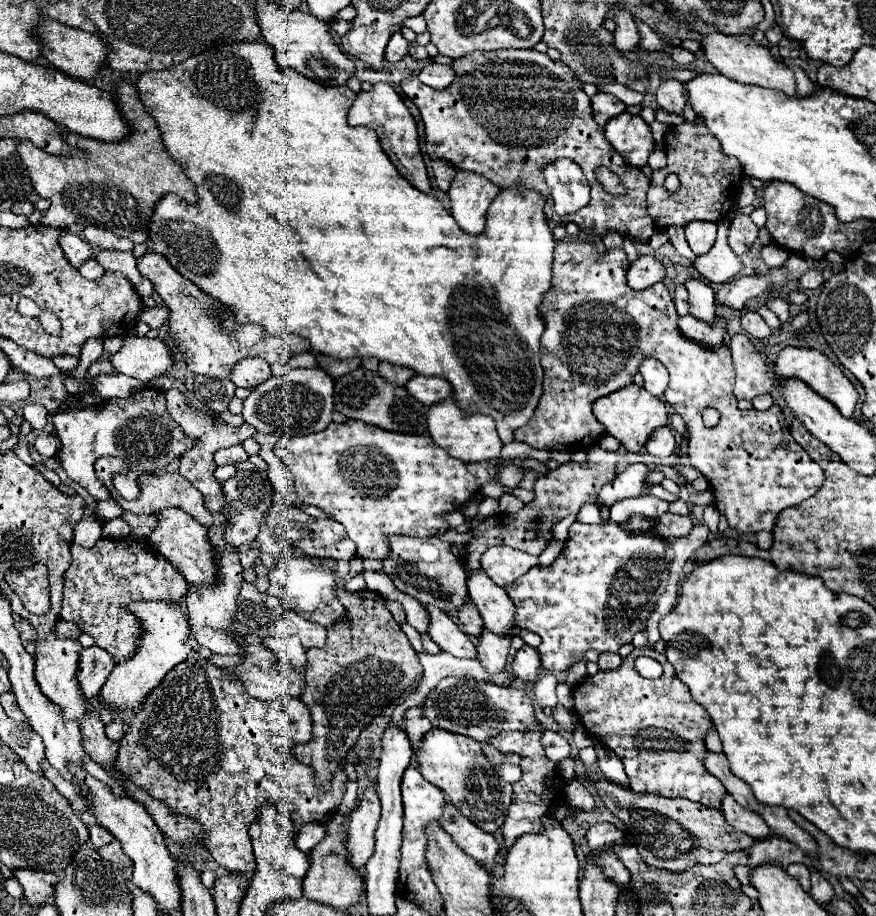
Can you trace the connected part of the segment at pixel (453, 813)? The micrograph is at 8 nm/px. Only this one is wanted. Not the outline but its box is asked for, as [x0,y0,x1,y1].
[440,802,502,876]

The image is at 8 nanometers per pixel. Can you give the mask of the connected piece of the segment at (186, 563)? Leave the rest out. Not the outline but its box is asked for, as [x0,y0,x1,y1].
[150,508,216,586]

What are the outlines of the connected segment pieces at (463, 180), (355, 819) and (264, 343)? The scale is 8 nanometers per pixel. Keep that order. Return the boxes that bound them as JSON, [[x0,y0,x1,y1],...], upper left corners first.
[[448,172,500,234],[348,788,380,870],[138,252,310,378]]

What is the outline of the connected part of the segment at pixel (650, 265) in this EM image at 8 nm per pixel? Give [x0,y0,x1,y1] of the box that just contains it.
[626,256,664,290]

